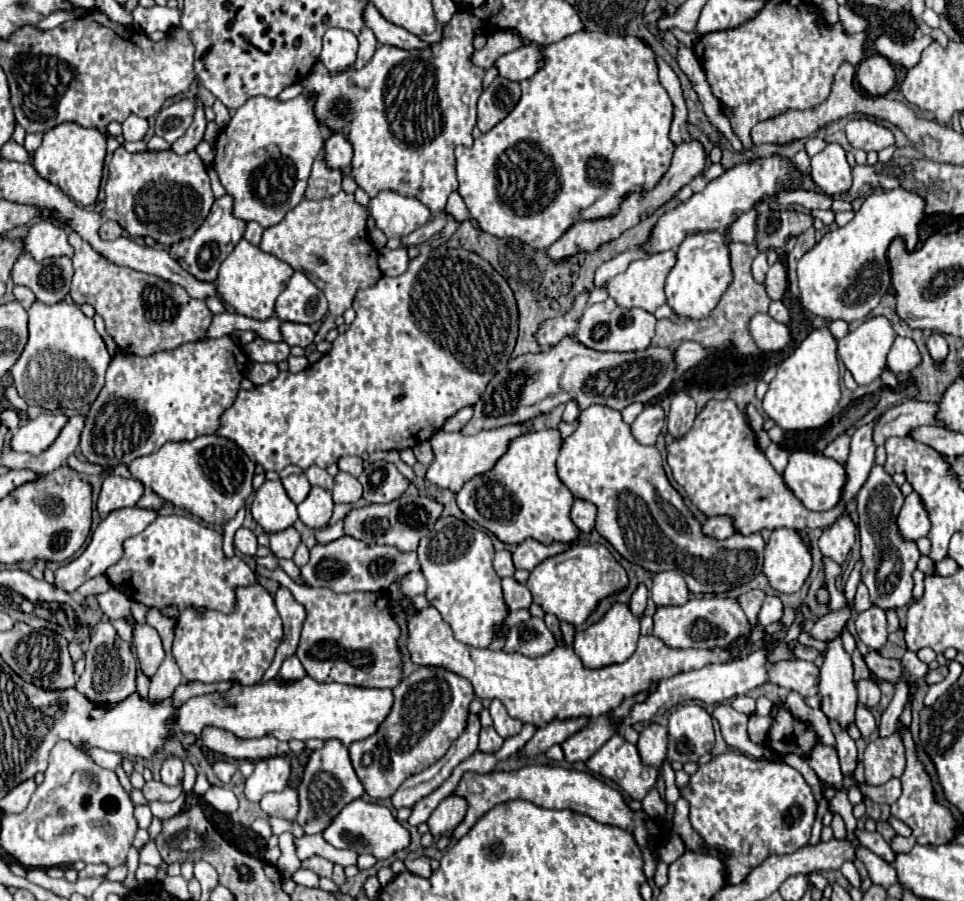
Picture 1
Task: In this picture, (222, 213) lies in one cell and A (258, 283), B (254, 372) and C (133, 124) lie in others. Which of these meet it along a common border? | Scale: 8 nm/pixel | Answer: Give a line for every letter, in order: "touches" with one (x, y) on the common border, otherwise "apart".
A: touches (226, 257)
B: apart
C: apart

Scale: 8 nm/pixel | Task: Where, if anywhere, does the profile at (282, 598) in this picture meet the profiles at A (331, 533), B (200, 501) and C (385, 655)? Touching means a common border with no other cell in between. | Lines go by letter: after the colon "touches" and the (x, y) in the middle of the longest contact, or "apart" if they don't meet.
A: apart
B: apart
C: touches (304, 610)

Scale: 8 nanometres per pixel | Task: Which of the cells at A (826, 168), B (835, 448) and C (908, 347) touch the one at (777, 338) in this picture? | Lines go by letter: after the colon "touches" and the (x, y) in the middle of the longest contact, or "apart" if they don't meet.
A: apart
B: apart
C: apart

